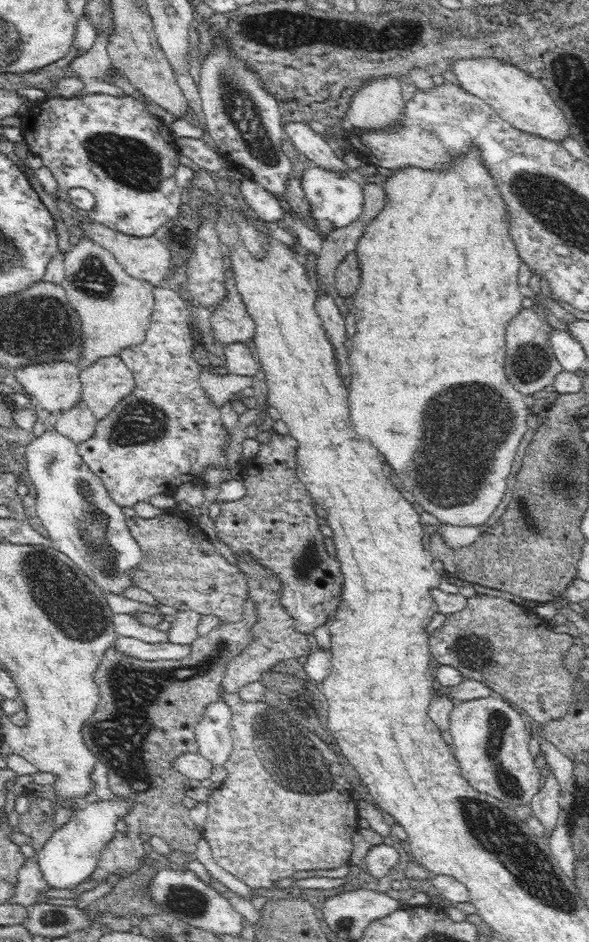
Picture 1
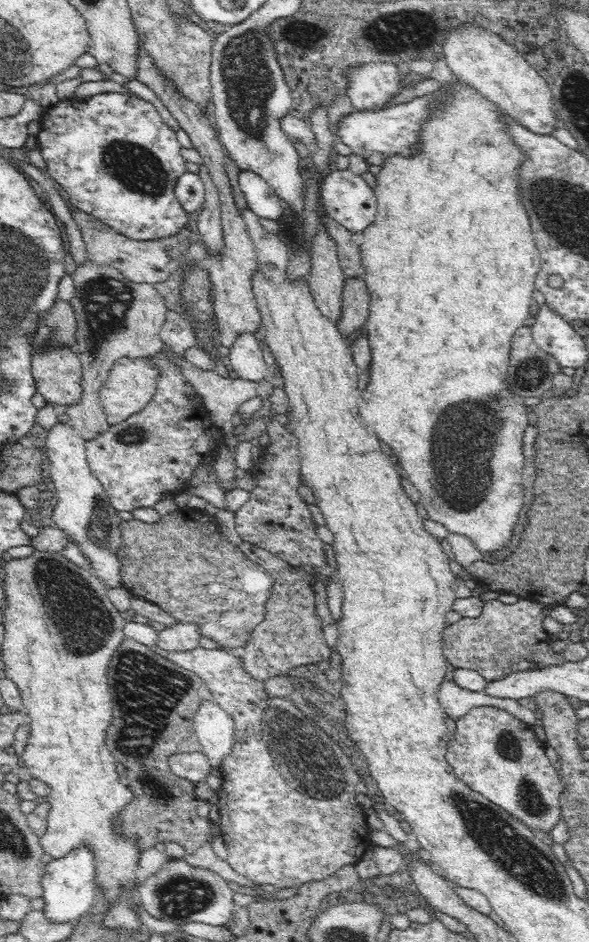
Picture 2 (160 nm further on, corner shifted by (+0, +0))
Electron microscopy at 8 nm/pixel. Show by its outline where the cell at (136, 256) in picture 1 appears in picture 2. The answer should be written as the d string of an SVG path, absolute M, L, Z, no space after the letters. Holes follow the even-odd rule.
M73 208L70 212L86 243L87 258L90 261L103 267L114 267L132 282L153 285L168 280L174 266L170 266L171 259L164 250L162 239L135 241L100 222L95 216L84 213L83 210Z

